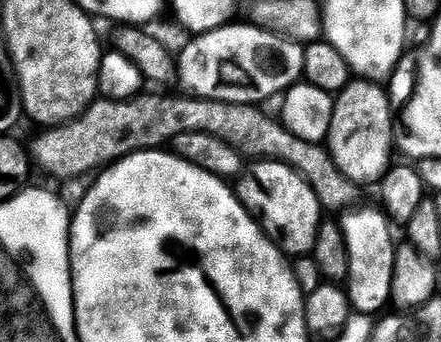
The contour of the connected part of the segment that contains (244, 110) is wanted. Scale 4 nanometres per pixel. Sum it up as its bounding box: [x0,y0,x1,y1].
[31,93,362,213]

